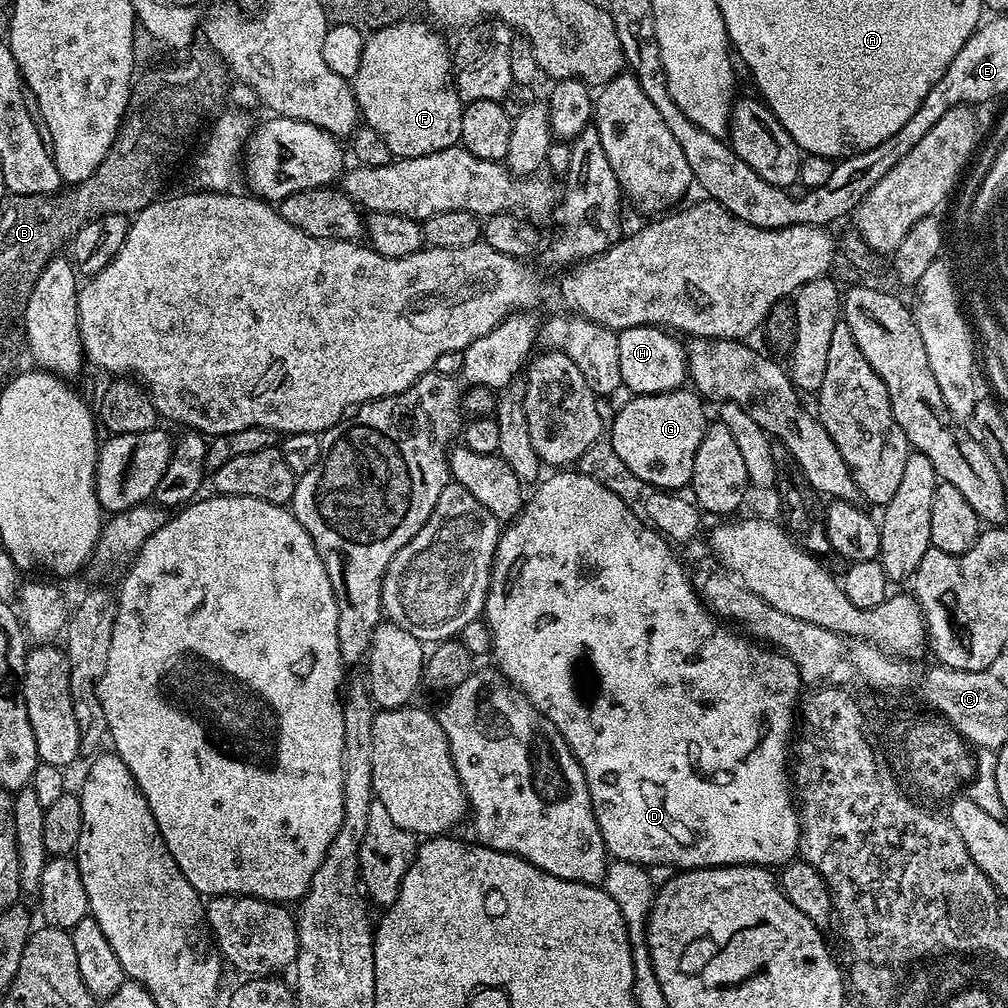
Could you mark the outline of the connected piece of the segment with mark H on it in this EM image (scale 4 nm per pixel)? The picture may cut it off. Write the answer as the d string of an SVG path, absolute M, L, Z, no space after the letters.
M634 326L633 328L621 328L618 332L618 370L620 371L620 382L625 389L629 388L629 393L638 396L649 396L650 394L658 394L659 392L675 392L685 387L688 380L688 353L683 343L679 344L675 340L677 337L671 331L665 330L660 326Z

